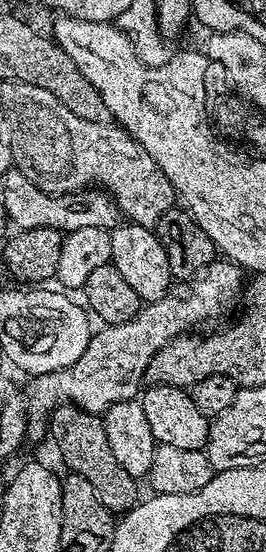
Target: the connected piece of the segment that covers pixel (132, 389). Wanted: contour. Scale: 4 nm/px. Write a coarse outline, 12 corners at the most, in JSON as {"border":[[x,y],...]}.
{"border":[[215,258],[136,318],[99,327],[24,388],[29,439],[50,413],[102,414],[143,391],[160,349],[230,312],[243,269]]}

